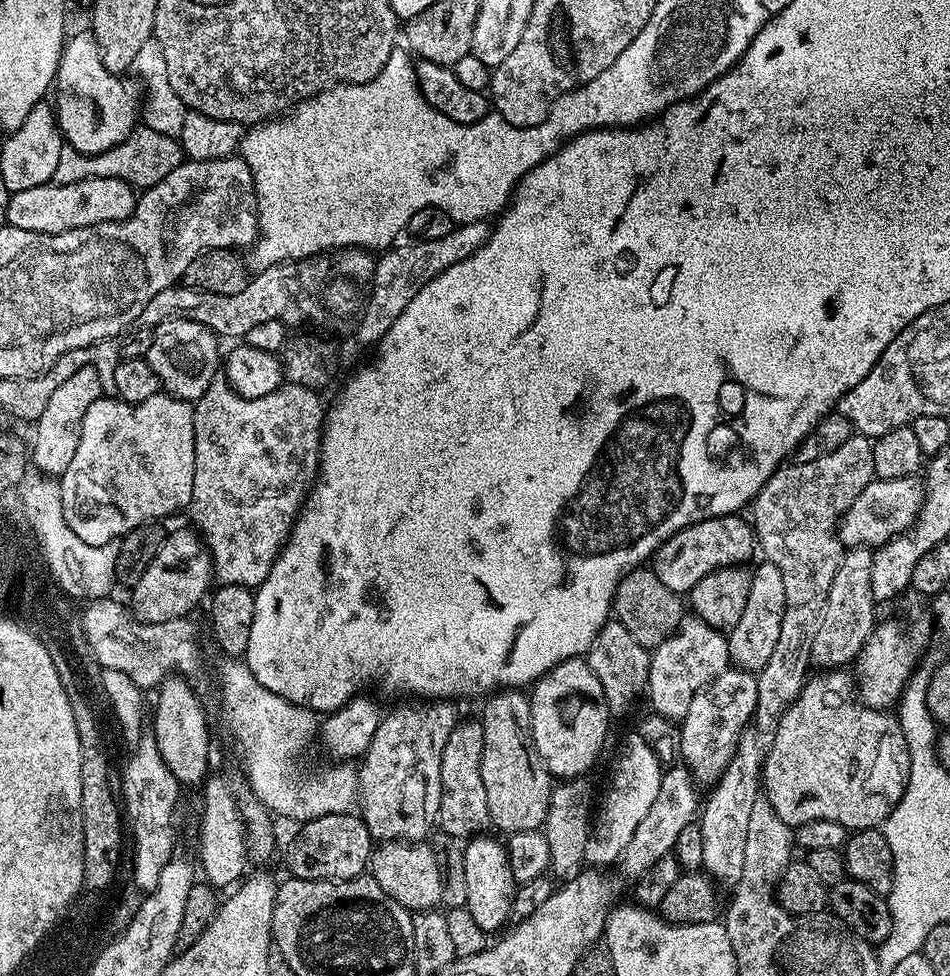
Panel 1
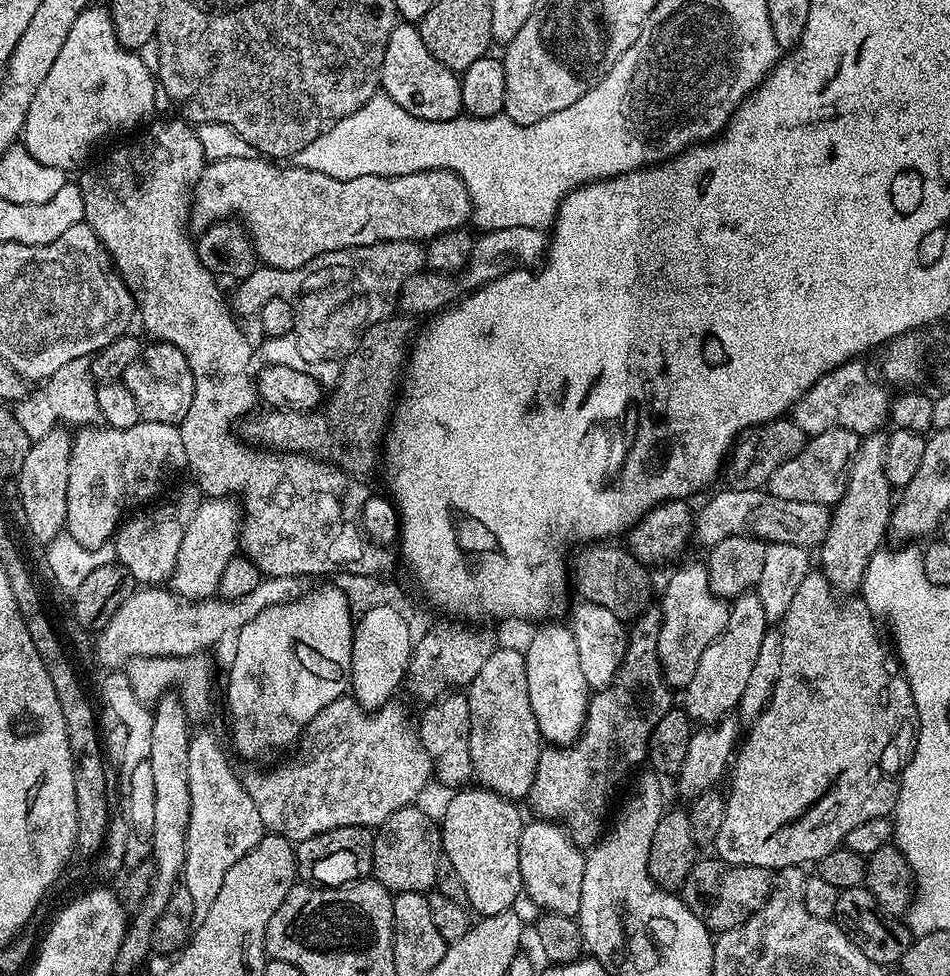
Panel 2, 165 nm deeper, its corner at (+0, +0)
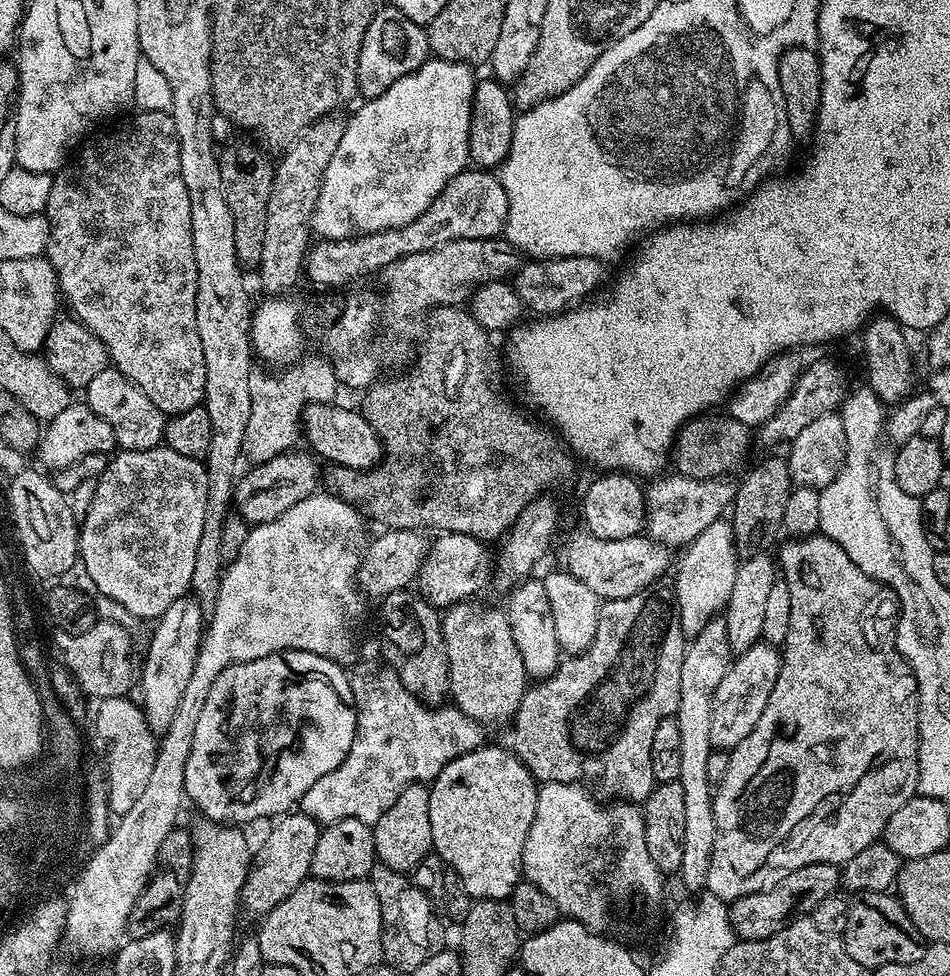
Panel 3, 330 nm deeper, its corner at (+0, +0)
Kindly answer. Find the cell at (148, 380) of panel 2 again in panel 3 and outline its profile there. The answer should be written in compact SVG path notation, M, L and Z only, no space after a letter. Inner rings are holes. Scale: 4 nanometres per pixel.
M106 367L100 374L95 375L94 380L86 387L86 394L88 394L88 397L86 397L88 407L94 410L94 414L98 414L106 422L110 422L117 445L123 451L155 448L163 441L164 425L166 423L165 413L160 412L158 406L154 406L154 402L150 402L150 398L146 398L144 389L137 386L133 380L127 380L116 367Z

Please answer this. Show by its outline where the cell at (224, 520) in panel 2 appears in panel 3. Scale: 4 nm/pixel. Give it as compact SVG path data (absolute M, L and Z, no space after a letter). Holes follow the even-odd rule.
M298 451L283 452L269 461L257 463L249 467L250 470L245 476L243 473L237 479L234 508L249 526L274 522L278 514L286 514L290 506L302 502L302 498L310 498L321 487L321 461L311 451Z

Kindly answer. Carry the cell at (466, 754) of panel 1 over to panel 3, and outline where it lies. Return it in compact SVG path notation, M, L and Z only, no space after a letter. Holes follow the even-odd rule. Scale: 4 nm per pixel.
M405 590L402 592L391 592L389 596L383 597L382 604L384 604L384 609L381 610L380 616L384 619L384 644L388 647L389 656L387 659L390 661L391 667L396 669L398 678L402 678L404 685L407 686L419 700L424 701L426 704L440 706L443 705L450 696L448 691L448 675L450 674L450 666L448 665L448 650L446 648L446 642L444 641L444 625L442 623L442 616L438 611L438 608L432 604L431 601L425 599L423 595L417 594L416 592L415 594L412 593L412 590Z

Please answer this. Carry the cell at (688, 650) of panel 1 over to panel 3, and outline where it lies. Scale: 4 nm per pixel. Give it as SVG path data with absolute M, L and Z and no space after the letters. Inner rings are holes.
M724 518L711 522L683 552L680 569L676 572L674 599L680 609L680 621L685 637L693 638L727 609L730 594L734 594L738 553L731 523Z

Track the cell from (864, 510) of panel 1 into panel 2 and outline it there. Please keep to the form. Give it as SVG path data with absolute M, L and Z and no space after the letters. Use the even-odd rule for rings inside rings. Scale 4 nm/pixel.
M725 487L724 492L712 496L694 516L695 543L713 548L722 538L757 536L768 544L793 544L809 550L819 549L832 526L833 509L818 502L798 502L778 498L767 490L738 490Z

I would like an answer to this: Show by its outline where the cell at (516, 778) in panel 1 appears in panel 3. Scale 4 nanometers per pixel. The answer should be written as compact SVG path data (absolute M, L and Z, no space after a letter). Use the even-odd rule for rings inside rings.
M463 602L449 607L443 613L444 641L448 650L448 691L450 700L455 707L460 709L472 720L482 725L491 724L507 725L520 709L520 703L525 692L530 687L530 677L526 666L522 666L522 654L518 654L518 642L514 642L514 630L510 630L508 613L503 607L483 608L476 602Z

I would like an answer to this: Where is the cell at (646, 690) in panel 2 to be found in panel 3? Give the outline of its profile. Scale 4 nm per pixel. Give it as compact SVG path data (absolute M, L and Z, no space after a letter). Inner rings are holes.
M660 587L644 588L638 594L630 594L630 598L603 601L600 606L598 630L594 634L592 645L585 652L578 653L577 656L561 659L554 675L533 683L525 692L520 709L516 711L514 723L511 725L513 728L510 748L526 766L526 770L530 770L530 774L536 781L546 784L550 782L562 782L563 784L583 782L589 789L599 793L601 797L608 796L604 798L615 798L620 802L643 802L656 789L658 781L654 778L654 766L650 766L650 749L654 743L654 730L658 730L658 722L675 717L678 710L680 691L682 690L682 662L686 647L686 637L680 621L680 609L676 606L673 589Z

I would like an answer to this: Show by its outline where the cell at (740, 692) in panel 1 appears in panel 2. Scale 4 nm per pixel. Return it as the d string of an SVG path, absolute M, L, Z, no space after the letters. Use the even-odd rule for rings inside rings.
M755 591L746 592L731 601L726 630L722 630L722 634L706 646L698 662L698 670L694 670L694 678L690 678L682 692L682 707L697 725L715 725L716 721L725 719L731 713L728 712L731 708L733 711L739 705L742 693L746 691L746 681L750 678L750 669L754 667L758 650L762 647L762 638L769 630L770 621Z

